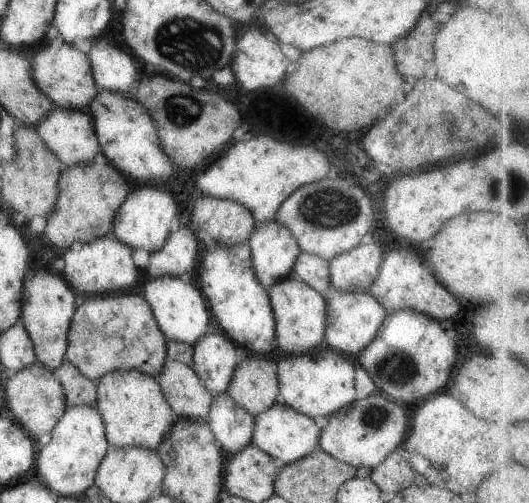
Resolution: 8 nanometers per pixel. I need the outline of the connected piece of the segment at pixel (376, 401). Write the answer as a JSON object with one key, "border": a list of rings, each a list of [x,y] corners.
{"border":[[[380,392],[369,395],[367,398],[357,398],[351,406],[330,413],[327,417],[319,418],[321,434],[319,444],[329,456],[347,462],[349,466],[365,466],[375,468],[383,459],[395,450],[400,450],[406,437],[409,418],[403,406],[399,406]]]}

